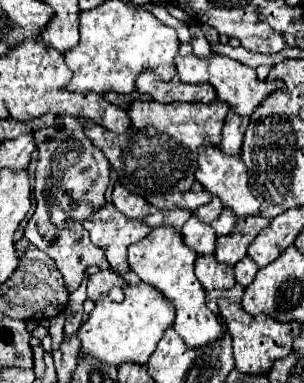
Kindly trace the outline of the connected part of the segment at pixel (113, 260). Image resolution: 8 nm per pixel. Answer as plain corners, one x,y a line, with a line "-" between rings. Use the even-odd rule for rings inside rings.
105,204
99,212
95,212
85,222
85,228
91,234
93,244
97,244
105,252
111,268
117,274
129,272
127,248
143,240
151,232
151,228
143,224
143,220
125,218
113,204

